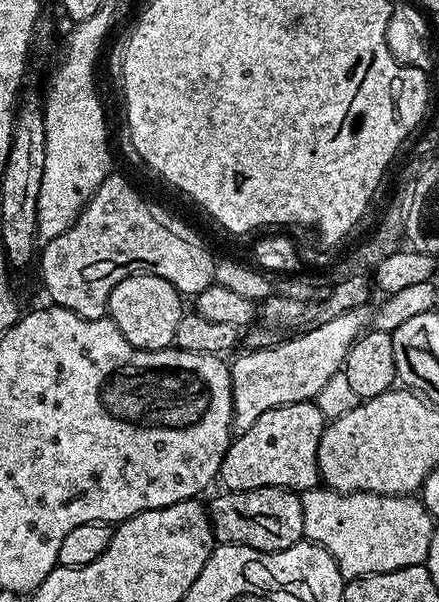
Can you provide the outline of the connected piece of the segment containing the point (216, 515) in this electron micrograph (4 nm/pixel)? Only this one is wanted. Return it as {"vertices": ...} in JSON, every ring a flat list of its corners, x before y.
{"vertices":[[260,487,250,491,225,491,208,500,207,510,218,544,234,543,256,551,277,552,304,538,300,494,285,487]]}

